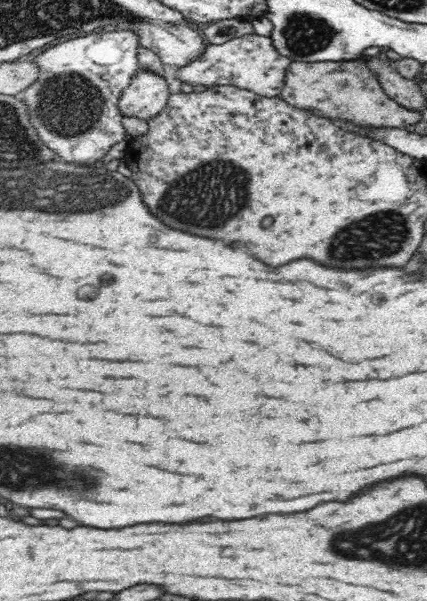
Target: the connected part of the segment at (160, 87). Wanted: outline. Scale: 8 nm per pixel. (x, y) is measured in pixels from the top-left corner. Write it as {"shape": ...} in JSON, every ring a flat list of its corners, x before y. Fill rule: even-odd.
{"shape":[[139,66,129,83,118,101,123,116,139,117,146,121,167,106,171,91,160,70]]}

